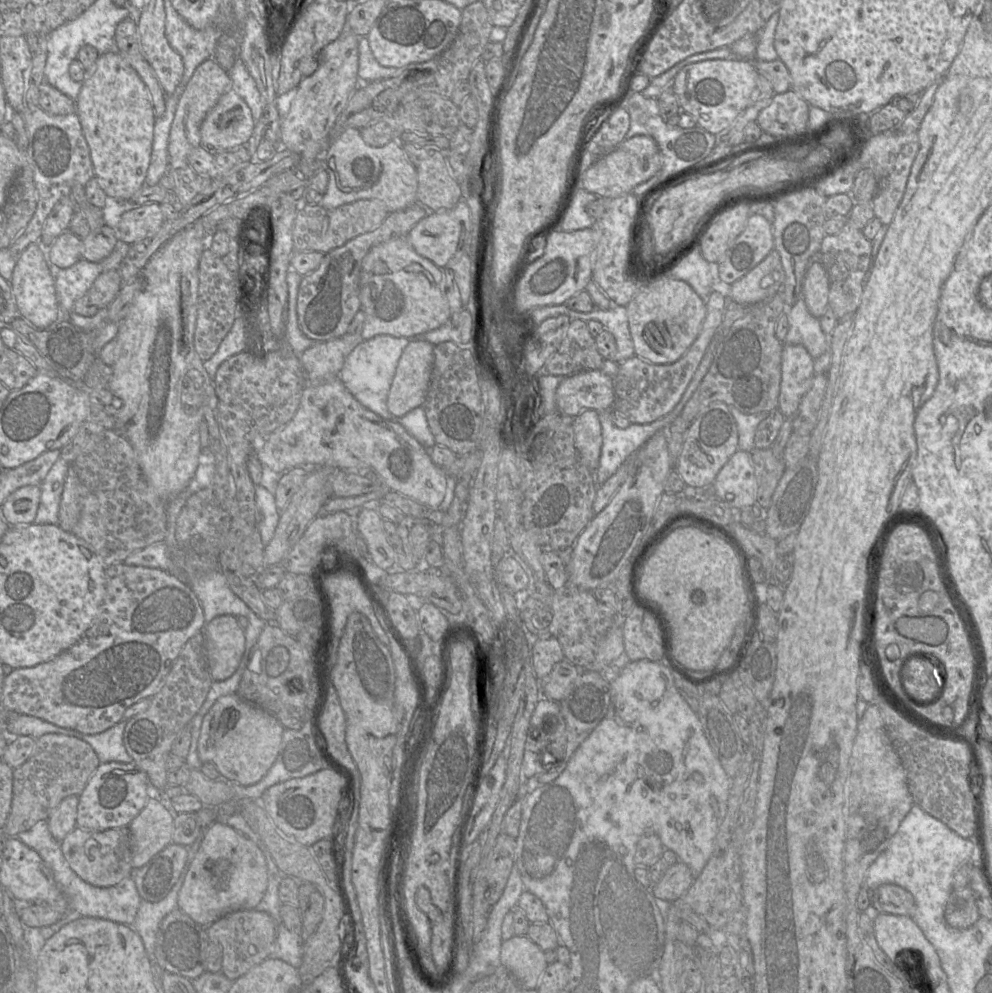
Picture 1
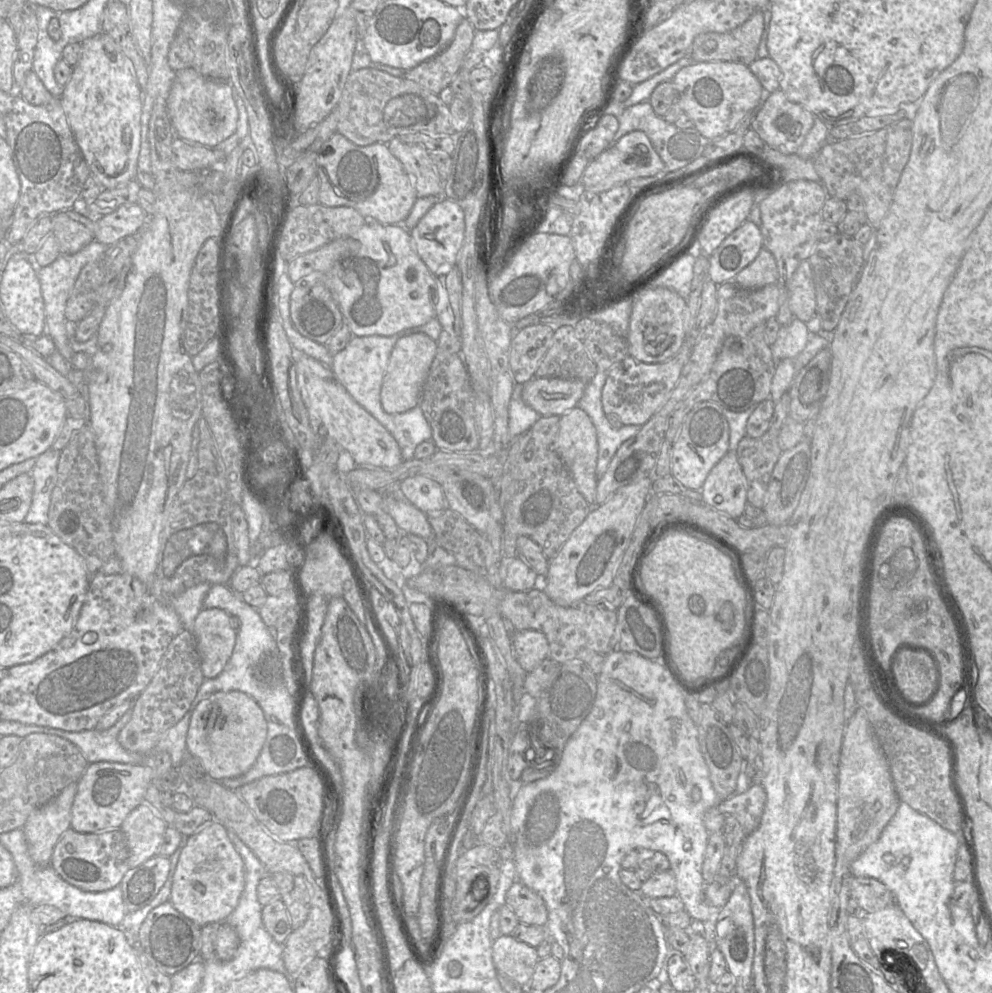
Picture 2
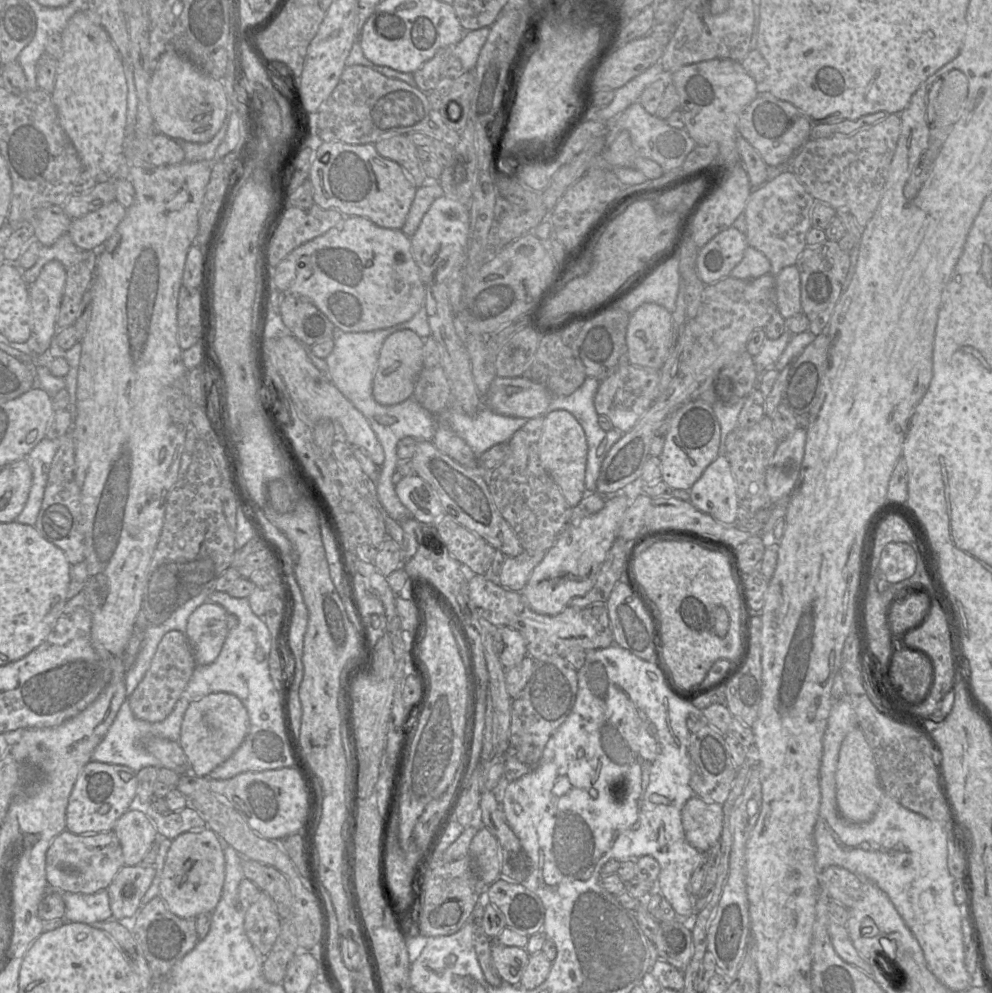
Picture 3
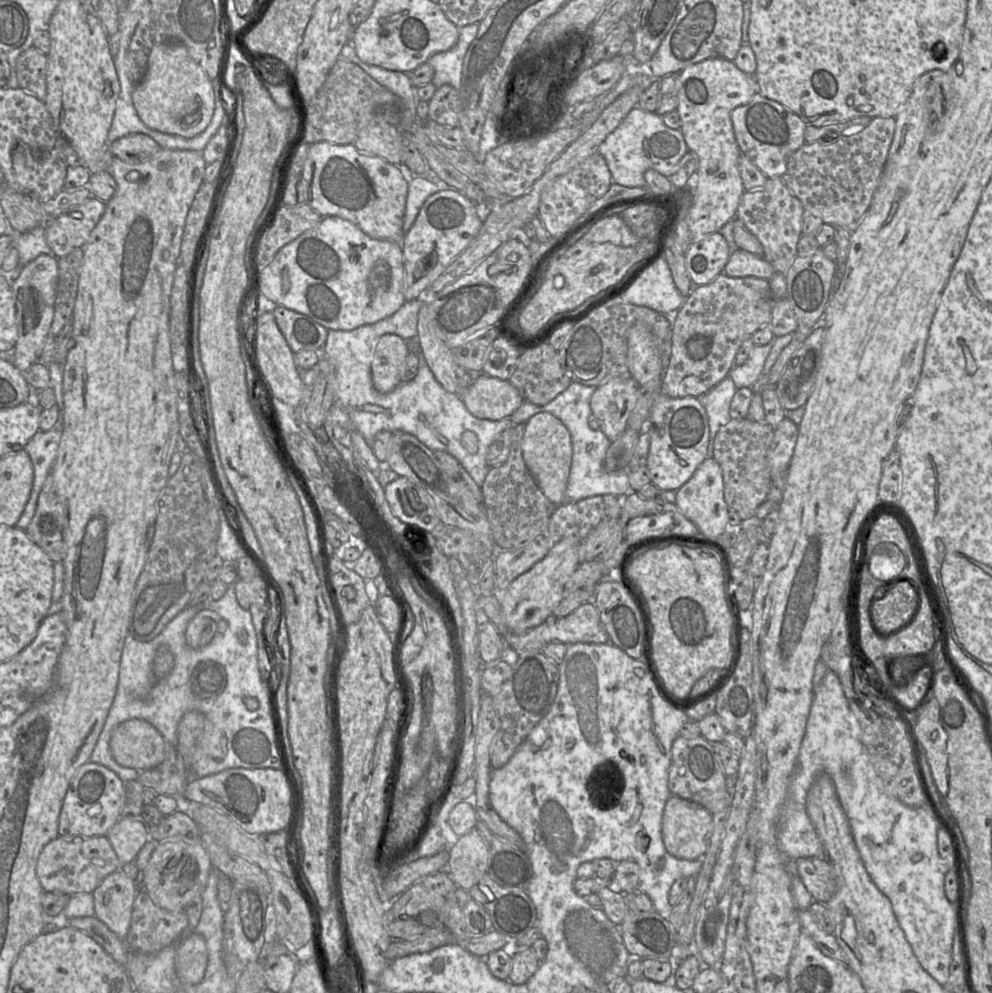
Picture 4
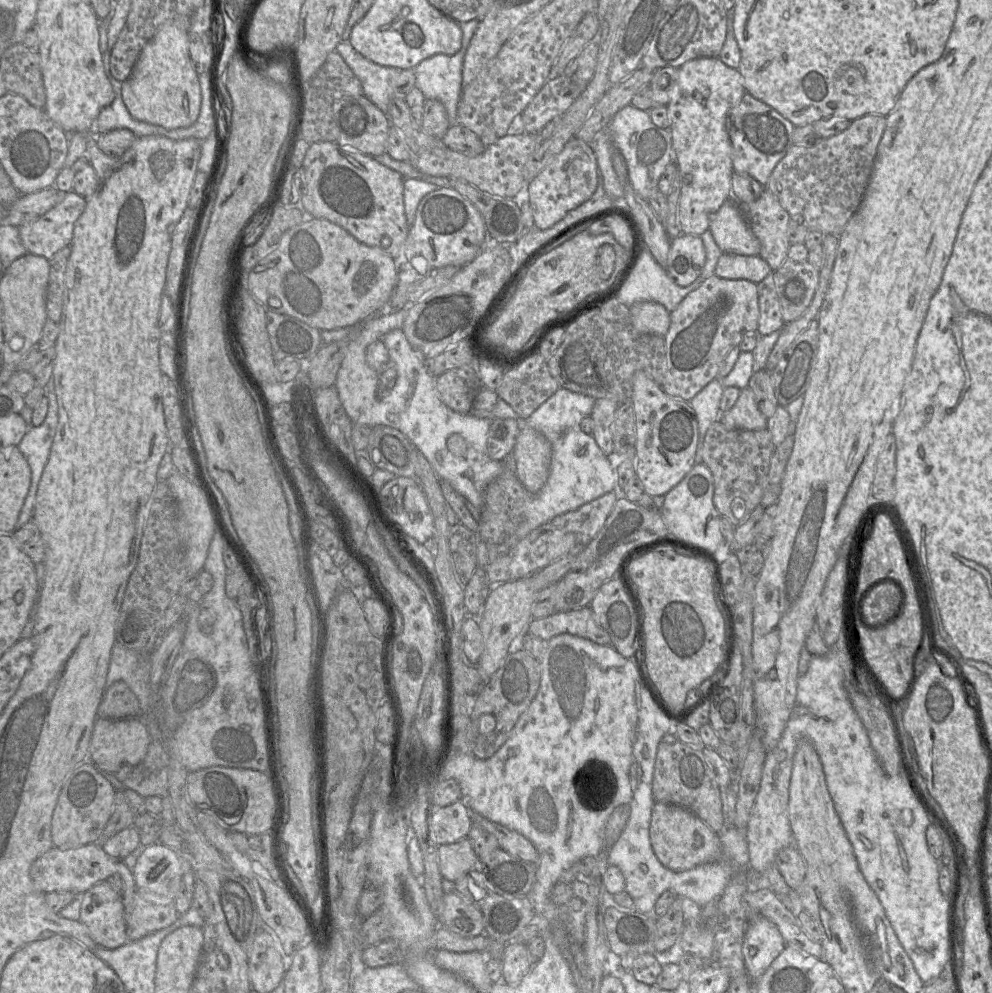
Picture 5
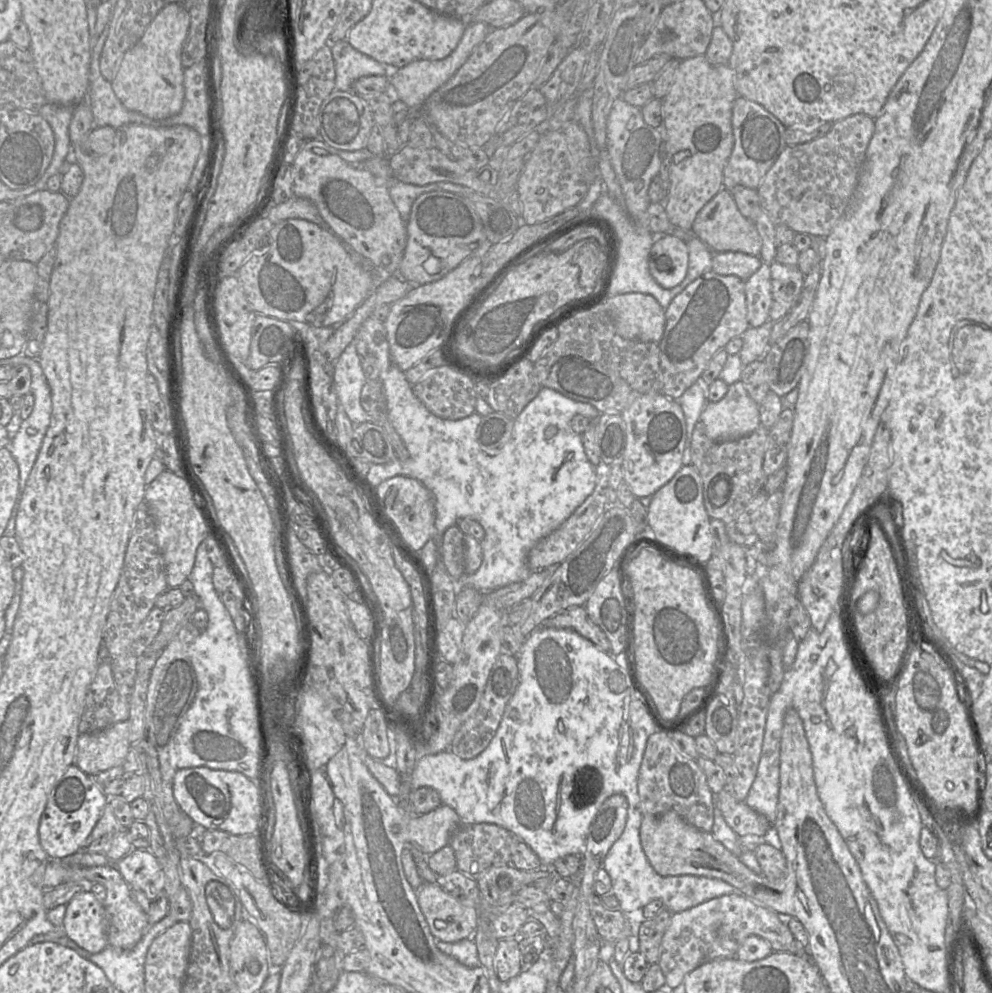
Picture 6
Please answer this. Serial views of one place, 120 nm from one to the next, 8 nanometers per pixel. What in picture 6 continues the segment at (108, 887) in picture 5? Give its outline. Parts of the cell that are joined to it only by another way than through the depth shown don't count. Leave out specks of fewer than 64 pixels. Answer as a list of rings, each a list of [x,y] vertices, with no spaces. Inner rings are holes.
[[[82,890],[70,900],[62,928],[70,940],[91,954],[109,946],[105,908],[90,891]]]

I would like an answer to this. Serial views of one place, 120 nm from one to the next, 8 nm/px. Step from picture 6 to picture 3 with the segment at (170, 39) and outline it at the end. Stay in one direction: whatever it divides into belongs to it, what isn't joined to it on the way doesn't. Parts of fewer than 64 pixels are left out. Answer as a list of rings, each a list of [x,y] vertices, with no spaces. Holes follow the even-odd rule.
[[[176,51],[164,52],[152,73],[149,107],[156,131],[177,141],[207,143],[224,125],[227,94],[222,81],[215,79]]]

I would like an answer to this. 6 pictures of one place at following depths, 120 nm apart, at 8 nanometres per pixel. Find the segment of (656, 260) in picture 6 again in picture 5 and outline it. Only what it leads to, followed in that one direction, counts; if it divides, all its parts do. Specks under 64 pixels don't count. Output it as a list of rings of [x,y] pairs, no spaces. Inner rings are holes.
[[[682,233],[671,239],[664,269],[677,285],[684,287],[698,278],[705,261],[706,251],[701,237]]]

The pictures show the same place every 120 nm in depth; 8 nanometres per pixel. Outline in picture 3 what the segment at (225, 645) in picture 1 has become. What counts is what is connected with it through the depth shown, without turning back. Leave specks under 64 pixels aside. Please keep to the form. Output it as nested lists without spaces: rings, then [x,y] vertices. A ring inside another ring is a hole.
[[[204,603],[189,617],[186,635],[193,647],[197,665],[216,660],[229,633],[228,612],[217,604]]]

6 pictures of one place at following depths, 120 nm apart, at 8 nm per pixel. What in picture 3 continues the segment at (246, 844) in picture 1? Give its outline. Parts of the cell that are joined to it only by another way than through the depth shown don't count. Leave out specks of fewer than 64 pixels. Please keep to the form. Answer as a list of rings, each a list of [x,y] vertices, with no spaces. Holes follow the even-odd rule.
[[[208,826],[181,833],[172,840],[167,852],[161,881],[159,896],[167,908],[181,918],[196,918],[201,913],[211,913],[218,904],[225,880],[225,857],[219,842],[219,836]]]

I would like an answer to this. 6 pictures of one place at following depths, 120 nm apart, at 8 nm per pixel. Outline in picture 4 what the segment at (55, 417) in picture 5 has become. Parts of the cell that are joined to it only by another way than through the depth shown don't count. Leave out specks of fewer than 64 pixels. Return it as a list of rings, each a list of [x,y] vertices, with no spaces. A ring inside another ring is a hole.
[[[59,410],[53,428],[47,432],[39,430],[24,448],[34,467],[34,481],[29,500],[16,524],[19,529],[25,530],[35,514],[39,495],[56,460],[63,431],[64,410]]]

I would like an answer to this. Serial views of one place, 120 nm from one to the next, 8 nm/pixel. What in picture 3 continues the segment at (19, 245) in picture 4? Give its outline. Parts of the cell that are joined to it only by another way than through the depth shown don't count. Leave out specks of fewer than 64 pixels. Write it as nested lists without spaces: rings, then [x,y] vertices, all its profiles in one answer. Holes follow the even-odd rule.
[[[68,234],[62,235],[53,245],[41,247],[35,265],[23,271],[24,280],[28,284],[34,283],[44,265],[52,260],[59,261],[68,269],[82,259],[83,251],[85,250],[78,248]]]

